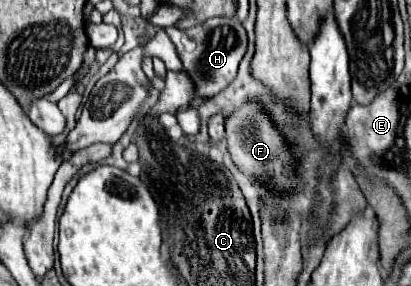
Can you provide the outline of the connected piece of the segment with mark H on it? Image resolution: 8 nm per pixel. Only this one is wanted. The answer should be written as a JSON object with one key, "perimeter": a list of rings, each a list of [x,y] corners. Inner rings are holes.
{"perimeter":[[[238,17],[208,19],[206,23],[202,23],[198,27],[184,29],[184,31],[180,31],[176,27],[168,27],[166,33],[184,63],[184,71],[190,73],[194,83],[198,83],[200,97],[214,97],[236,77],[238,63],[244,57],[246,47],[248,47],[246,31],[244,31]],[[214,31],[218,31],[218,33],[214,33]]]}

